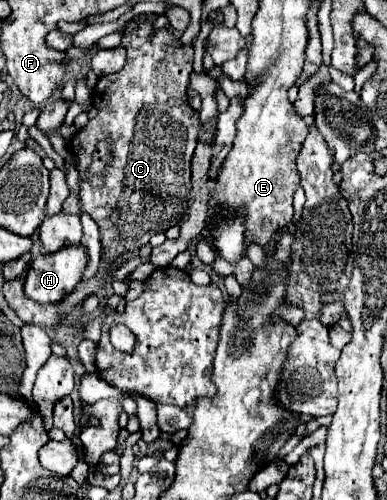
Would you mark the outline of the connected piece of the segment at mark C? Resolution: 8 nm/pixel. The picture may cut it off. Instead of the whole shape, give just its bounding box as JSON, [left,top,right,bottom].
[69,18,201,258]

